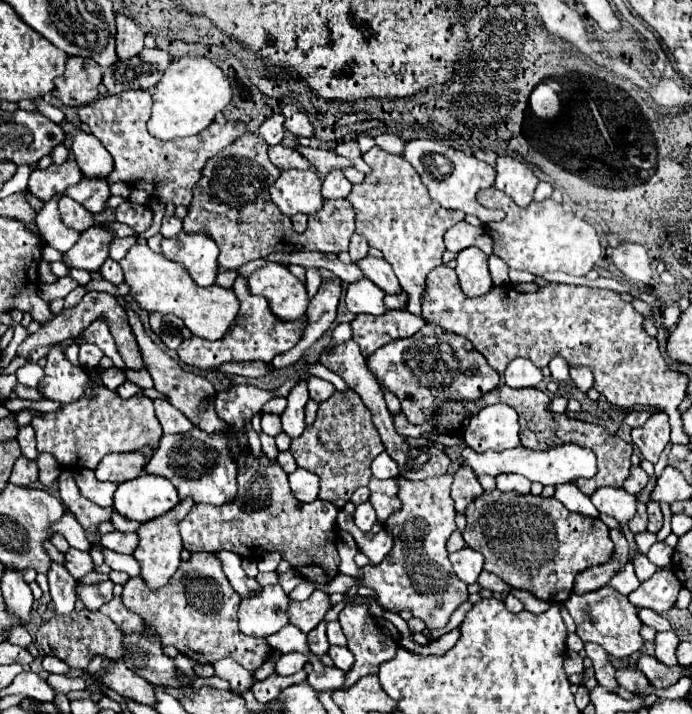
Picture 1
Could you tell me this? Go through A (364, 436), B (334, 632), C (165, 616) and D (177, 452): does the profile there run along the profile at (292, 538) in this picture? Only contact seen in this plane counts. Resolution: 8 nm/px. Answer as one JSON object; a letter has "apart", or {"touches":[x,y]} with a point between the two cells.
{"A":{"touches":[330,502]},"B":"apart","C":{"touches":[202,551]},"D":{"touches":[236,478]}}

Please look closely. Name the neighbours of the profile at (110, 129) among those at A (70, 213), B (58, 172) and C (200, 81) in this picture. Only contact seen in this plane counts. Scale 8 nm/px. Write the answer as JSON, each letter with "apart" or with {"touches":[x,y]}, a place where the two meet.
{"A":"apart","B":"apart","C":{"touches":[173,138]}}

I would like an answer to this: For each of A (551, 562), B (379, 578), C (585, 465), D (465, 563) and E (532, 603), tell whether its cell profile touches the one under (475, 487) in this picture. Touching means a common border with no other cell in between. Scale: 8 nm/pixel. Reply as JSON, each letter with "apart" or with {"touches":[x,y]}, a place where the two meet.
{"A":{"touches":[472,501]},"B":{"touches":[451,496]},"C":{"touches":[471,469]},"D":"apart","E":"apart"}

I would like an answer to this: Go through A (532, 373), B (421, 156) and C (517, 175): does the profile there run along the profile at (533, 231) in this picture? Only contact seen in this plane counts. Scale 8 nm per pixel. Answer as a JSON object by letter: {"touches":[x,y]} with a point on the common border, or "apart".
{"A":"apart","B":{"touches":[489,207]},"C":{"touches":[512,198]}}

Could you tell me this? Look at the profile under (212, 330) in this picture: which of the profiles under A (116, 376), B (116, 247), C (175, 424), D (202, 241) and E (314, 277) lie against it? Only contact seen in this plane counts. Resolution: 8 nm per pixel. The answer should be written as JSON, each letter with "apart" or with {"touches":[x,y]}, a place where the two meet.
{"A":"apart","B":{"touches":[126,252]},"C":"apart","D":{"touches":[186,271]},"E":"apart"}

